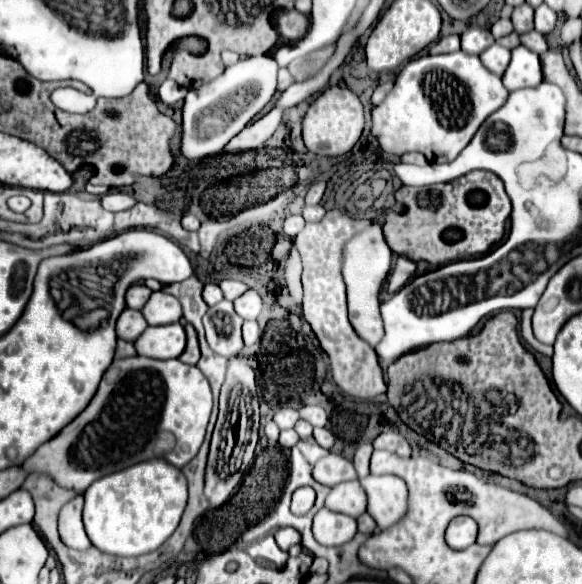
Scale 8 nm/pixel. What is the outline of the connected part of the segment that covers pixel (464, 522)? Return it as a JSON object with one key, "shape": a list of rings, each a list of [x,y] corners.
{"shape":[[[457,516],[447,526],[445,542],[453,550],[465,550],[477,538],[477,524],[469,516]]]}

